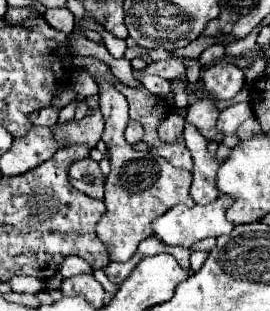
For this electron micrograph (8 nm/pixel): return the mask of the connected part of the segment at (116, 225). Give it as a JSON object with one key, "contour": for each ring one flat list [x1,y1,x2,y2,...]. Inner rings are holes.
{"contour":[[74,57,74,65,86,69,100,85,100,111,106,121,102,141,110,149,110,163,112,163,112,171,106,179,106,195,104,195,106,213,96,225,96,235,106,245,110,261,128,261,134,255,138,243,152,235,150,223,156,217,164,215,170,207,178,203,194,205,188,193,192,183,192,173,184,169,176,169,166,159,156,157,152,153,146,151,138,153,124,141,124,127,128,123,128,103,122,93,118,93,108,81,104,81,104,77,110,75,106,63,100,63,90,57]]}

